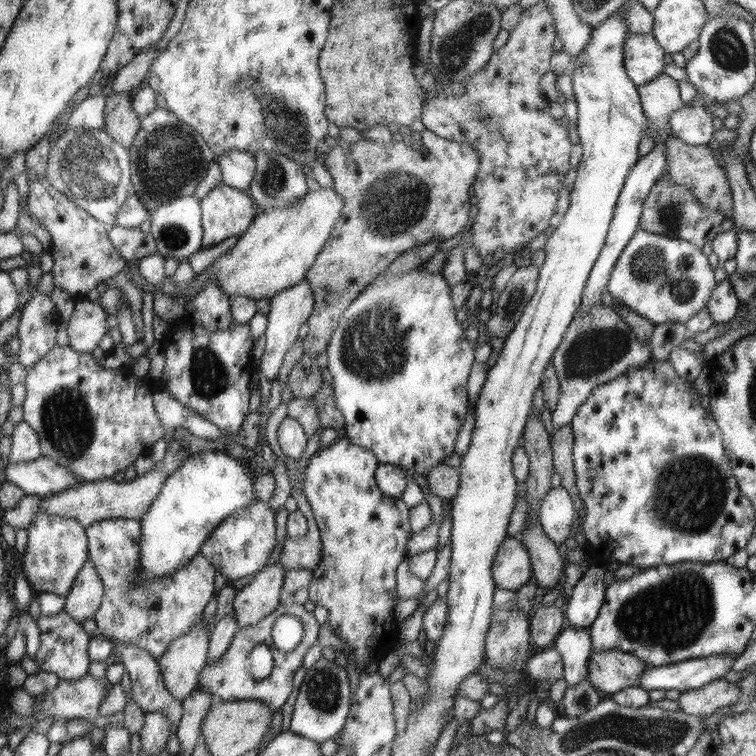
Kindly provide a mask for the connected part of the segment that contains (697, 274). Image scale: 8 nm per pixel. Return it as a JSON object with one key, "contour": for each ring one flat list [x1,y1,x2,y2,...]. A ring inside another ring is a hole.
{"contour":[[638,230,628,242,623,253,618,257,610,273,606,290,619,302,623,302,632,312,647,318,655,325,663,322,688,322,699,310,707,306,716,289,714,268,708,264,708,256,700,252,698,246,684,239,668,238,668,235,652,234,651,231]]}

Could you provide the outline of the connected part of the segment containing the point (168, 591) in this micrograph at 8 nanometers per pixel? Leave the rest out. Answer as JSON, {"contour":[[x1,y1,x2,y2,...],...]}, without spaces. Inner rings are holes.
{"contour":[[128,518,96,522,85,529,89,559,103,584,101,605,93,618,103,637,133,644,160,662,169,645,202,618,206,604,214,596,216,568,200,554,192,557,183,570,145,581,141,577,141,529,139,521]]}

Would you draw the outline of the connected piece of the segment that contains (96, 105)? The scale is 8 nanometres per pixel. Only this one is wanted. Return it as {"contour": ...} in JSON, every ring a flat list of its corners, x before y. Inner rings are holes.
{"contour":[[88,95,75,109,67,121,67,128,83,127,85,130,98,130,104,126,104,109,107,95]]}

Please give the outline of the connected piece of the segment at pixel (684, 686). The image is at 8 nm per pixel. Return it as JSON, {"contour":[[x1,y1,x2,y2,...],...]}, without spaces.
{"contour":[[712,656,671,665,649,666,641,674,639,686,644,690,696,690,720,680,731,671,735,656]]}

